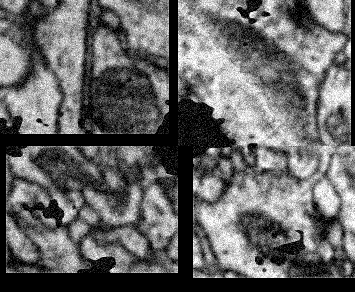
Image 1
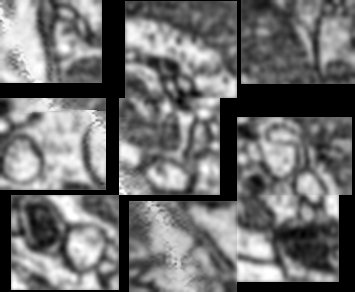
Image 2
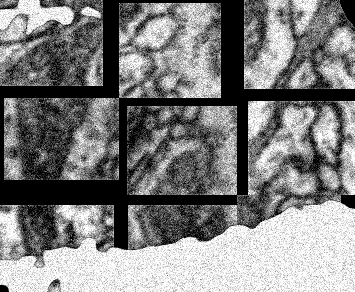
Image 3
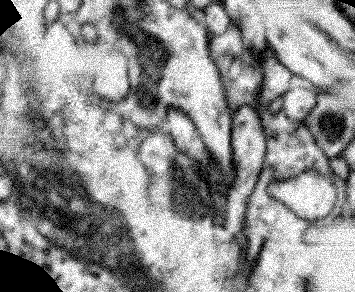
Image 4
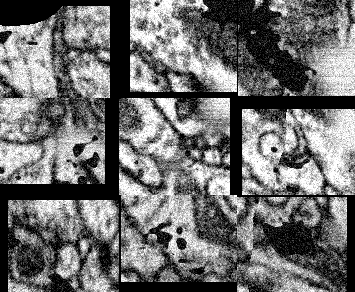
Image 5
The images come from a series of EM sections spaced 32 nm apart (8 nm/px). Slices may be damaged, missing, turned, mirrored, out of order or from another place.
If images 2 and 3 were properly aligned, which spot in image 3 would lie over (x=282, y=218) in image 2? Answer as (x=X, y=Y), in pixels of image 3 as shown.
(x=211, y=14)

